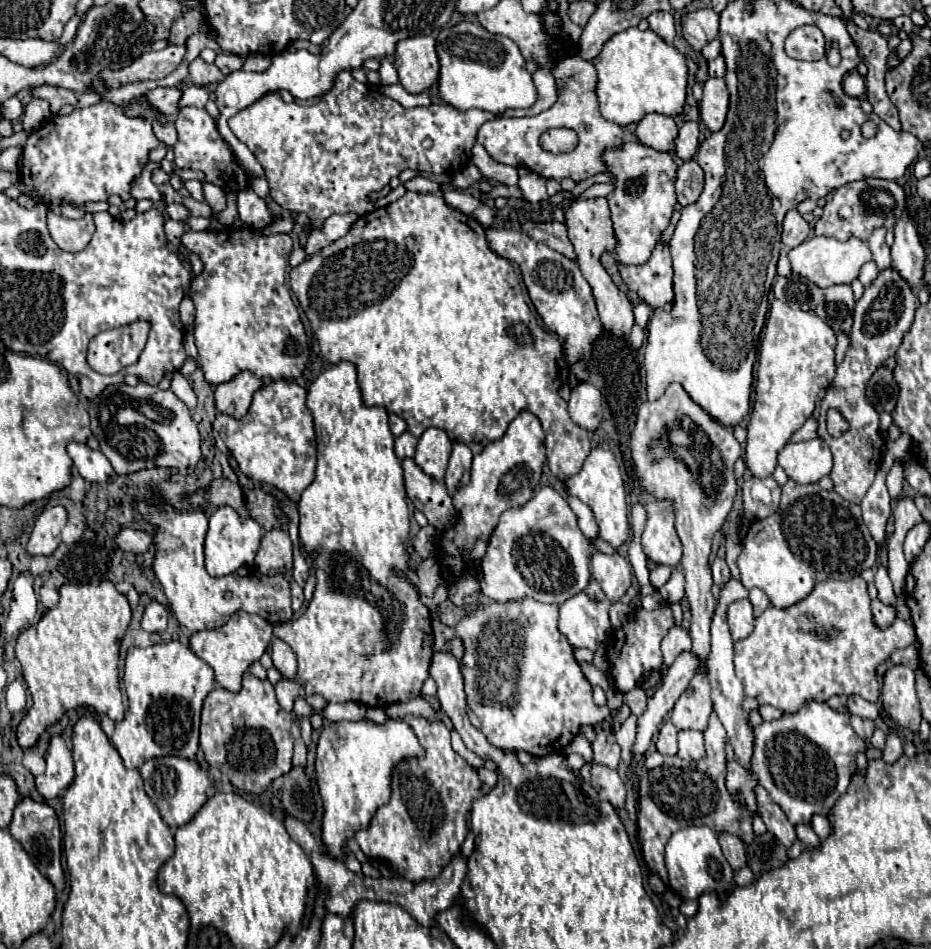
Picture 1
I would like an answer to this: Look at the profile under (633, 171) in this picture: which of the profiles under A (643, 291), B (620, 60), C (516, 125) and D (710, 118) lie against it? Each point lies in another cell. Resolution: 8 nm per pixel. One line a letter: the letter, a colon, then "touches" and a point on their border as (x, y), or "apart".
A: touches (641, 264)
B: apart
C: touches (604, 149)
D: apart

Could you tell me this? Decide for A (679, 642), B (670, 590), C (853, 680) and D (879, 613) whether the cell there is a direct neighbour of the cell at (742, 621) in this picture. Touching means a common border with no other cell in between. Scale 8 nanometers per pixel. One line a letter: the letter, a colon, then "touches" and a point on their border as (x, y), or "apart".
A: apart
B: apart
C: touches (749, 634)
D: apart

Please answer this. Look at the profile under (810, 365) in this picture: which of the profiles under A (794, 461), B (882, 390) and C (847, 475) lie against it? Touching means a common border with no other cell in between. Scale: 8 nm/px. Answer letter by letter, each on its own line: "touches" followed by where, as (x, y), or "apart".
A: touches (778, 453)
B: apart
C: touches (834, 376)

